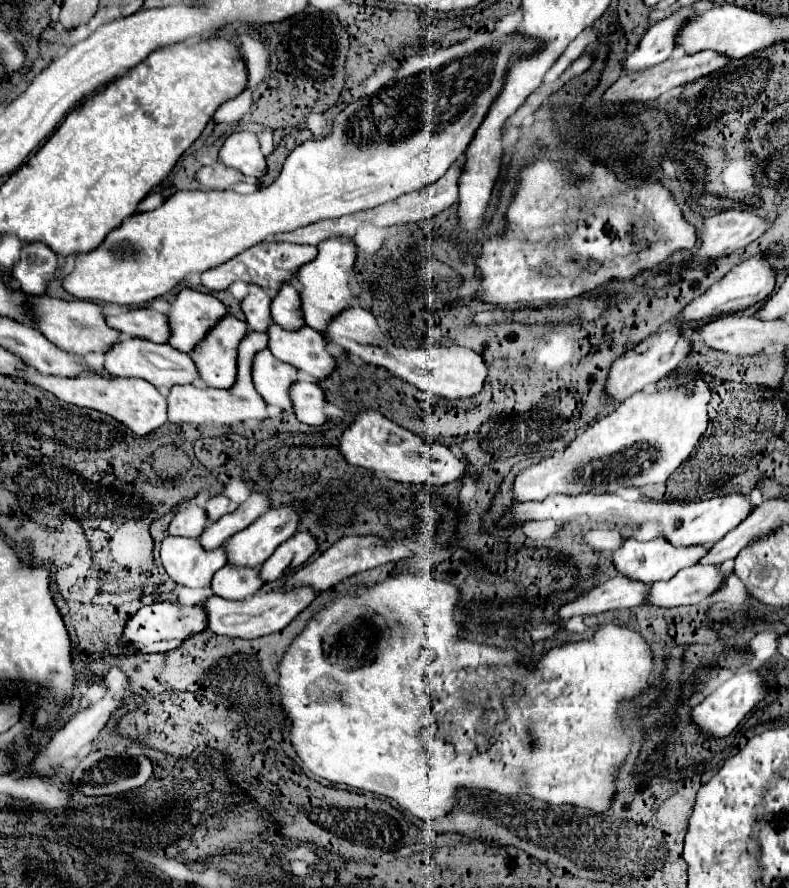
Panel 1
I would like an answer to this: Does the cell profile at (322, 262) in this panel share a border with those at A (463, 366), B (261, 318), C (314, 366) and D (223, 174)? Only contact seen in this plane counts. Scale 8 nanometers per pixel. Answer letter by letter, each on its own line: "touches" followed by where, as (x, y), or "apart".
A: touches (334, 316)
B: apart
C: touches (313, 328)
D: apart

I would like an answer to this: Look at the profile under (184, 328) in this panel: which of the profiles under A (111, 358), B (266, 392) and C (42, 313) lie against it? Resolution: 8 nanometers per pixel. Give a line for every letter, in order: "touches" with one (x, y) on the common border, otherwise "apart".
A: touches (177, 349)
B: apart
C: apart

